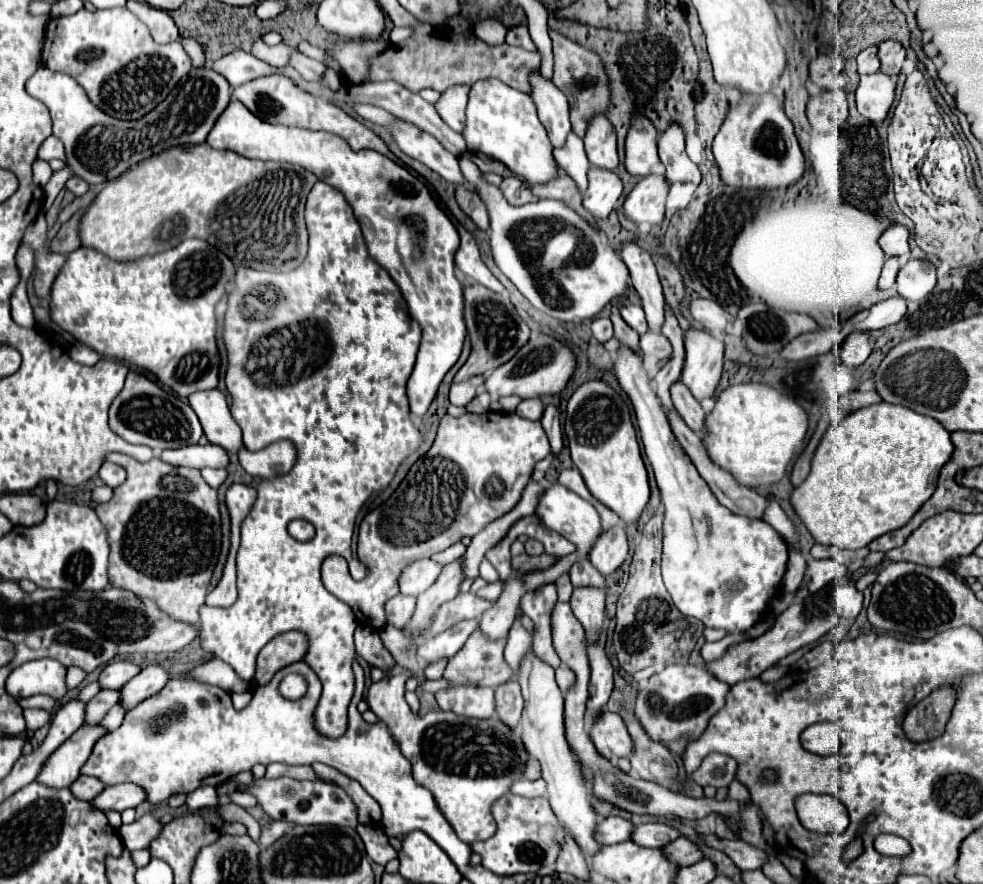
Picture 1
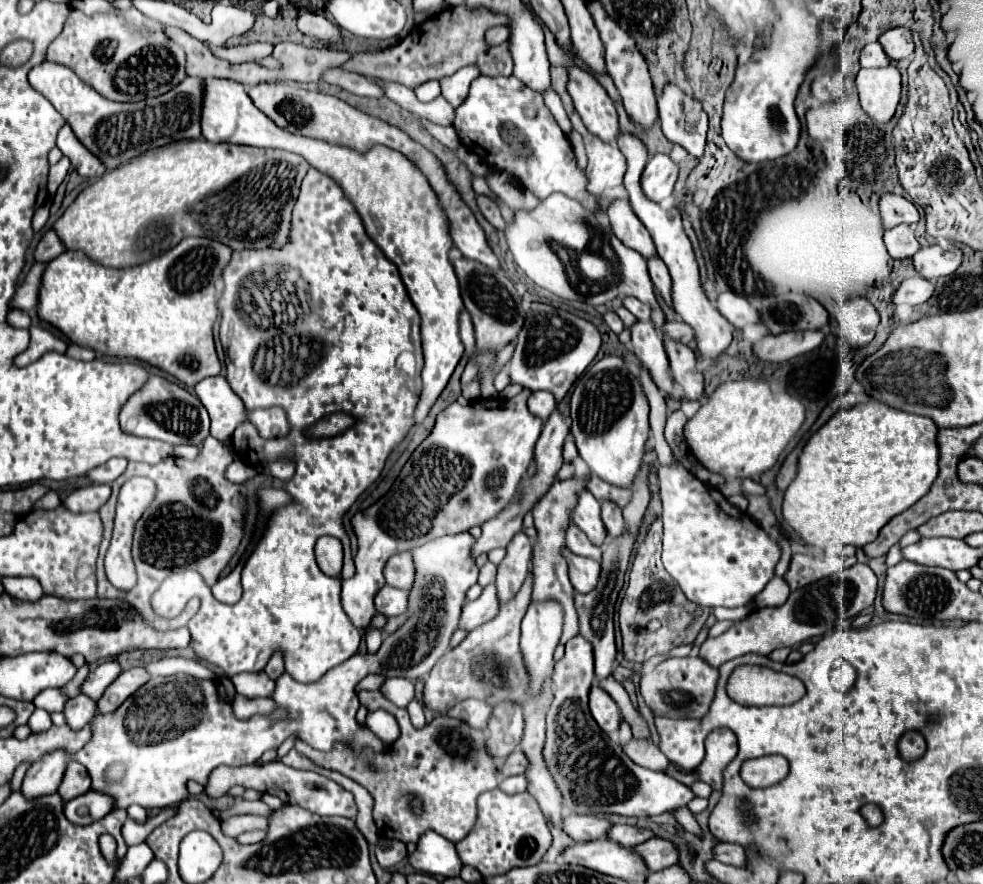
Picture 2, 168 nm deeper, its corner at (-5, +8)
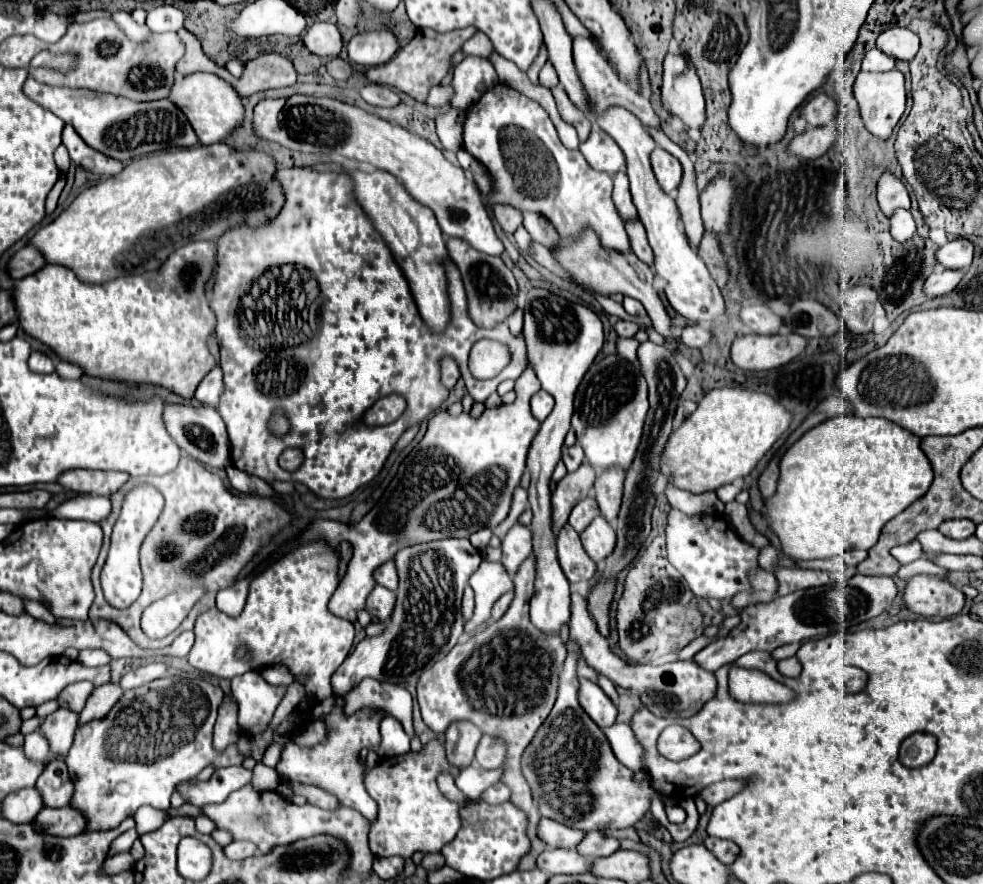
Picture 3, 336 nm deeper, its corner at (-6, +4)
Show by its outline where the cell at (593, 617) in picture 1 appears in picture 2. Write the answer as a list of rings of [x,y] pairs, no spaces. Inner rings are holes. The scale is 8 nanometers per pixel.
[[[566,550],[564,556],[568,562],[570,582],[572,582],[574,590],[580,594],[588,594],[588,590],[594,590],[594,586],[598,584],[600,564],[590,560],[590,558],[580,558],[580,556],[572,554],[570,550]]]

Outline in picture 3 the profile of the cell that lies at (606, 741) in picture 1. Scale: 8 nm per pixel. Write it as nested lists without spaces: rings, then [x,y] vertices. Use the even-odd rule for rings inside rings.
[[[581,680],[579,704],[589,714],[589,718],[593,718],[593,722],[599,728],[611,726],[617,718],[617,706],[611,702],[611,698],[595,682]]]

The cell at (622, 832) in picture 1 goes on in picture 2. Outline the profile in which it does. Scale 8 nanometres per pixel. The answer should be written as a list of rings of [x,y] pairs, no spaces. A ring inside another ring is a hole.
[[[572,814],[564,818],[564,830],[578,842],[588,842],[588,840],[598,840],[608,836],[612,822],[606,820],[604,816],[594,816],[594,814]]]

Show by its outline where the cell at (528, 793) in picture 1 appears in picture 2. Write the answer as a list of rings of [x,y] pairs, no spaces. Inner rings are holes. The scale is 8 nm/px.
[[[520,774],[520,776],[508,776],[508,778],[502,778],[500,784],[498,784],[500,790],[504,790],[506,794],[518,794],[518,792],[524,792],[526,790],[526,776]]]

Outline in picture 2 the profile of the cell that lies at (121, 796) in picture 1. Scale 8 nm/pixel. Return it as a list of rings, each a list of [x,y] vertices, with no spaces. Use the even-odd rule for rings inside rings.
[[[90,790],[70,802],[66,802],[66,816],[74,824],[90,824],[102,816],[106,816],[110,810],[114,810],[114,798],[110,794],[100,794],[96,790]]]

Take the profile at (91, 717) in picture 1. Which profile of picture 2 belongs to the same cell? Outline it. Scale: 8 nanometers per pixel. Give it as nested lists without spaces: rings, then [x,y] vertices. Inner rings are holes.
[[[86,694],[70,698],[64,708],[68,726],[72,726],[74,730],[84,728],[96,716],[96,706],[98,706],[98,702],[92,698],[86,698]]]

